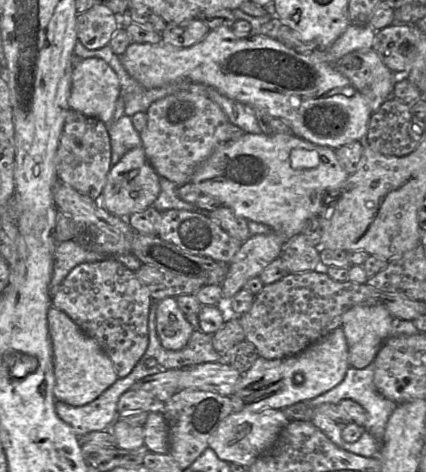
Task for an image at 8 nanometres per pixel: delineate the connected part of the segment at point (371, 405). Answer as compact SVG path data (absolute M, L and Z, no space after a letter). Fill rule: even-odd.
M373 362L363 369L349 367L344 379L337 386L306 401L310 406L318 407L324 403L337 405L343 399L352 399L364 408L367 414L365 431L378 440L380 452L387 422L398 404L377 391Z

